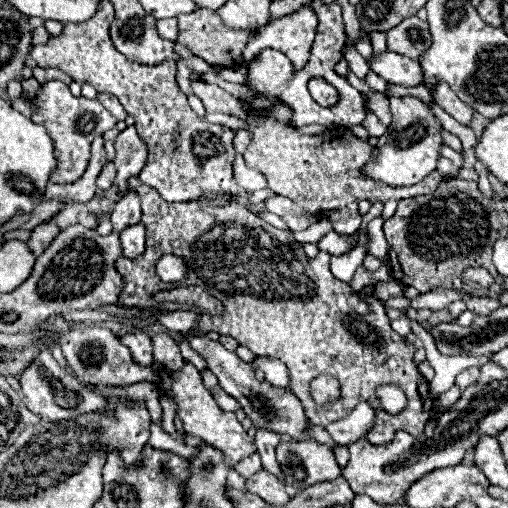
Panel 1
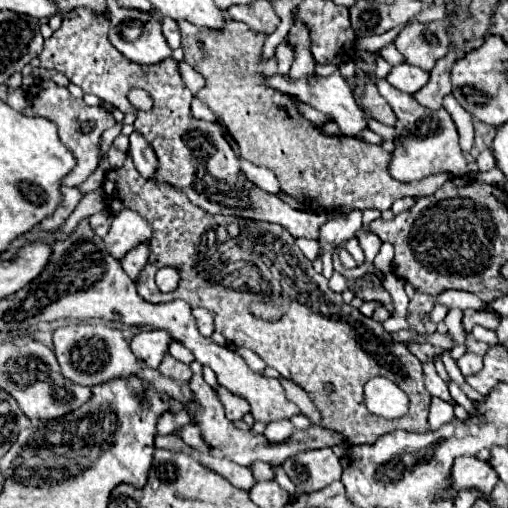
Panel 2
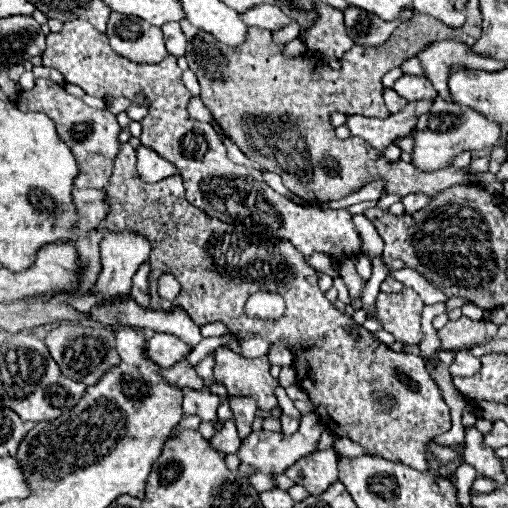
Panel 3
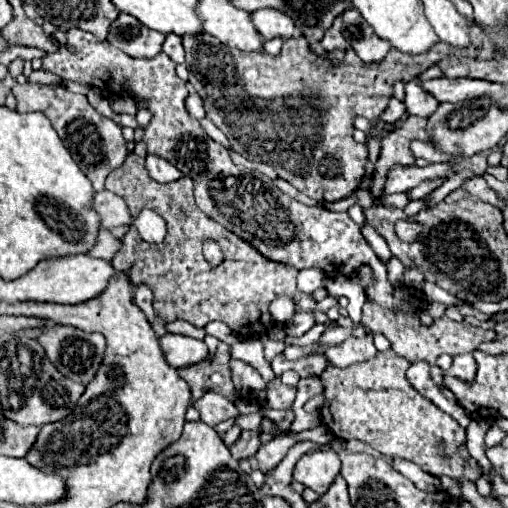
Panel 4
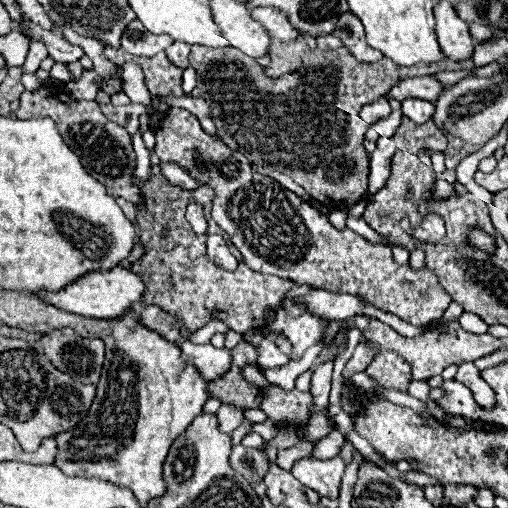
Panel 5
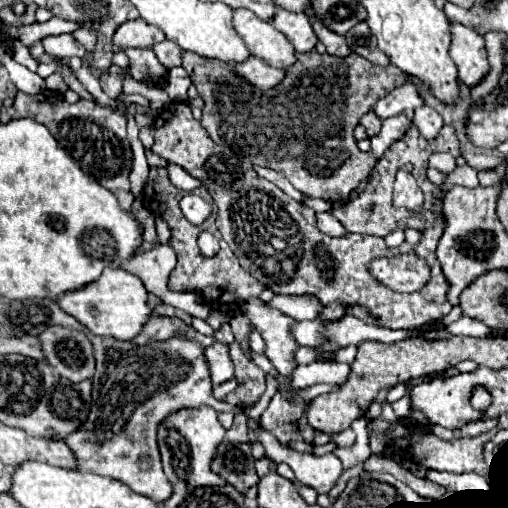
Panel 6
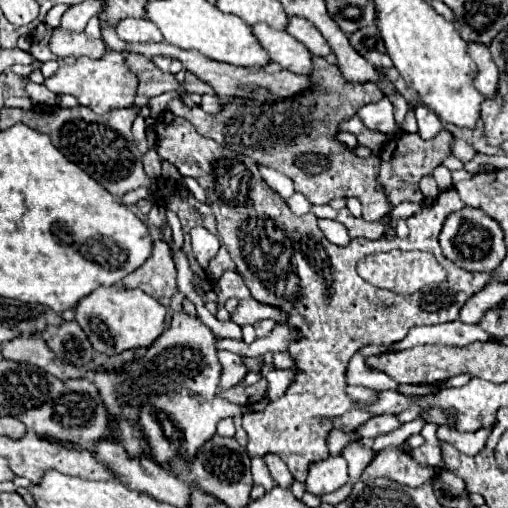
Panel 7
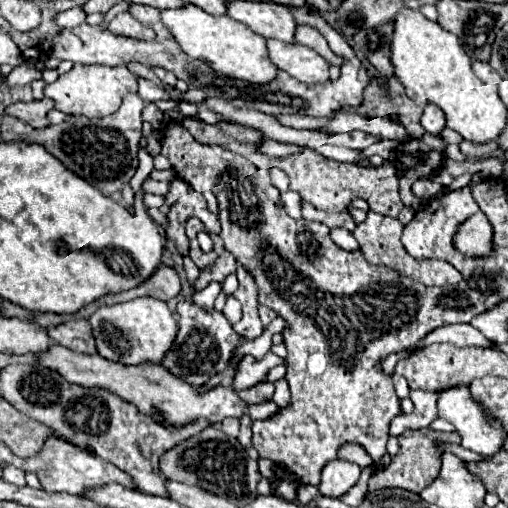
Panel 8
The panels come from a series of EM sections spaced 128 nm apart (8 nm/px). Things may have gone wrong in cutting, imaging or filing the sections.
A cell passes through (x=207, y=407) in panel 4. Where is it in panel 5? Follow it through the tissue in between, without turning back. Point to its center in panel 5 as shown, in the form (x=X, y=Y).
(x=230, y=418)

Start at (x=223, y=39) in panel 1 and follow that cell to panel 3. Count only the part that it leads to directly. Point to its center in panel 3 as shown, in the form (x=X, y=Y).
(x=278, y=110)

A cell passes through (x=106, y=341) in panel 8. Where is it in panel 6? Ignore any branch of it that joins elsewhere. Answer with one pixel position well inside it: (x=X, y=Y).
(x=117, y=307)

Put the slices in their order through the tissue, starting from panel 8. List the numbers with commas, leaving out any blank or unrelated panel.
8, 7, 6, 5, 4, 3, 2, 1

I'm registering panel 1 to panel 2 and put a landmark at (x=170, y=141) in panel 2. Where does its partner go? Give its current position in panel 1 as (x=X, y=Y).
(x=170, y=141)

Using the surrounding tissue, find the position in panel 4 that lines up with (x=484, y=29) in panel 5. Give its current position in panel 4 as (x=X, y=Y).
(x=492, y=33)

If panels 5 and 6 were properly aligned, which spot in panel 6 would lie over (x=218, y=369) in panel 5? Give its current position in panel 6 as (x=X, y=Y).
(x=210, y=365)

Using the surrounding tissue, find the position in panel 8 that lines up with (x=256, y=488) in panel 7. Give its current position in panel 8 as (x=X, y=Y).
(x=262, y=486)

